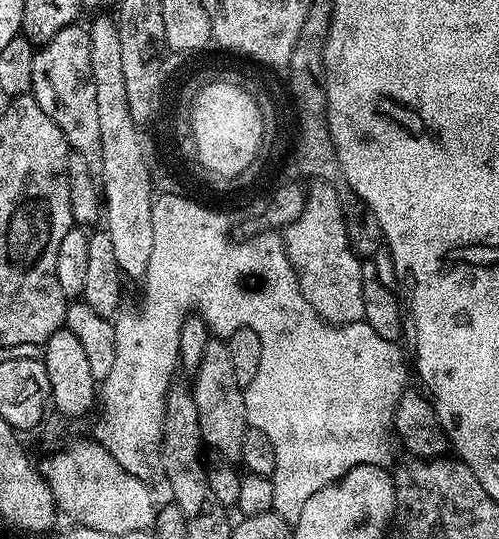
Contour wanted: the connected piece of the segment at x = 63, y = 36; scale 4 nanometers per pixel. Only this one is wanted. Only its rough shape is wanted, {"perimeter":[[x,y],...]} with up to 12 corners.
{"perimeter":[[79,25],[35,51],[30,94],[68,144],[99,141],[91,39]]}

